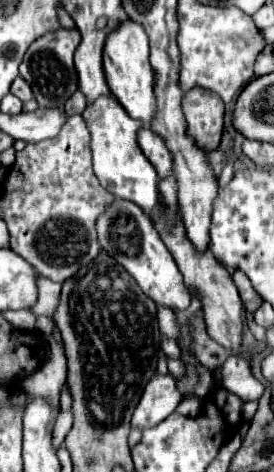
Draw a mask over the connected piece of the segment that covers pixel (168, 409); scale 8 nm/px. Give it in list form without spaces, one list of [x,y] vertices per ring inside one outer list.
[[[154,375],[146,385],[142,399],[132,415],[134,429],[150,429],[164,421],[182,401],[182,395],[176,389],[176,381],[172,375]]]

